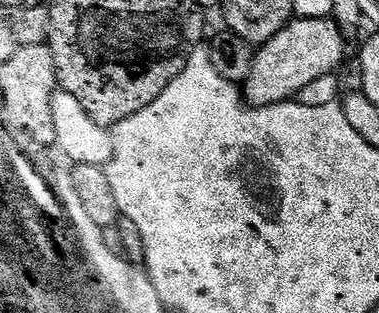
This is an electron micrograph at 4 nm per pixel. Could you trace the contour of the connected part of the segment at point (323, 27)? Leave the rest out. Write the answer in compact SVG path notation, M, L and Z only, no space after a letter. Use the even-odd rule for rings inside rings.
M331 17L291 20L273 39L258 46L255 62L245 79L245 97L252 106L279 105L298 98L309 83L338 70L347 53L347 41L339 25Z

